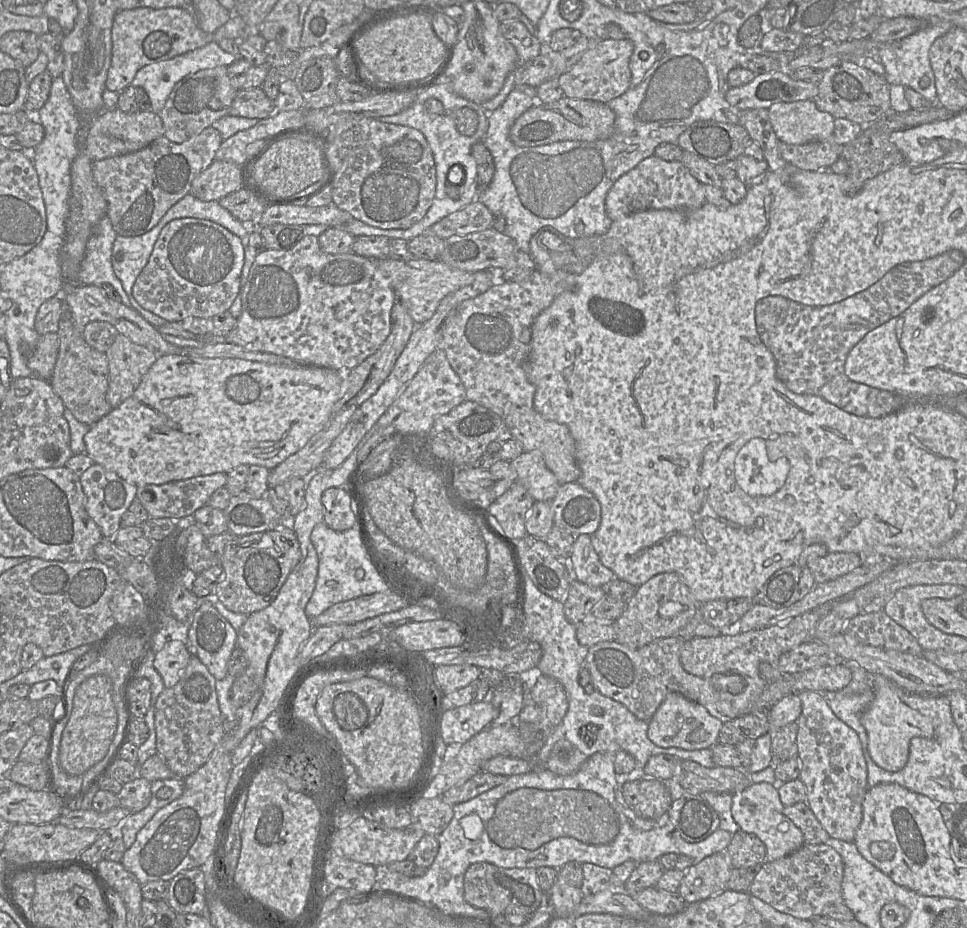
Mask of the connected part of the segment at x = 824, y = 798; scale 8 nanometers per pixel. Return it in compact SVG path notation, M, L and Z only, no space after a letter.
M803 690L798 693L801 714L797 719L797 749L800 761L800 780L806 787L806 802L830 837L853 842L862 821L862 803L868 790L867 766L861 742L856 732L838 719L823 695L816 691Z

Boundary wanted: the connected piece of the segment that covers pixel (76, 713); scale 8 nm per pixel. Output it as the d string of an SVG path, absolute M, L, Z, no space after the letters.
M93 675L81 682L76 689L72 713L62 735L59 750L61 768L69 775L82 776L105 757L116 733L117 724L109 677Z

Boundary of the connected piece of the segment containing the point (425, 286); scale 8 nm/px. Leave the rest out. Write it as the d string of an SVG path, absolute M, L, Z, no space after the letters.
M386 258L375 261L394 290L396 300L402 303L417 324L428 321L444 297L471 284L476 274L476 272L466 272L450 267L440 260L413 259L405 262Z

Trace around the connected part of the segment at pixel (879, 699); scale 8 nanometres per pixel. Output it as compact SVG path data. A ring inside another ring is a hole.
M882 675L871 676L874 698L861 718L868 735L868 752L880 768L896 772L907 763L911 739L914 737L931 738L934 735L934 726L929 717L901 701L898 695L899 687L892 681Z

